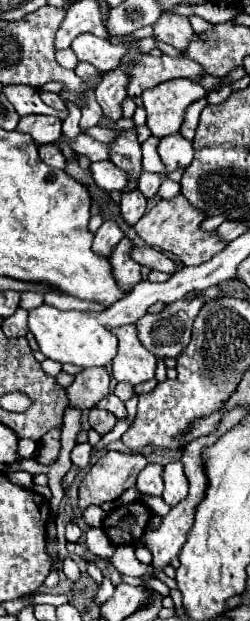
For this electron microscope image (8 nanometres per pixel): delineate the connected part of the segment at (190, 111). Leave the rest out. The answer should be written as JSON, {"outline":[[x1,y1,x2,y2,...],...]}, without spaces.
{"outline":[[202,98,202,100,196,100,192,102,188,108,186,108,186,114,184,114,184,122,182,122,182,128,180,128,180,134,188,140,194,138,194,132,196,132,196,126,198,126,198,118,200,118,200,112,202,108,208,106,208,100]]}

